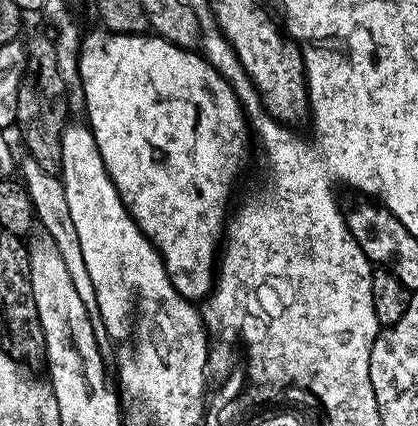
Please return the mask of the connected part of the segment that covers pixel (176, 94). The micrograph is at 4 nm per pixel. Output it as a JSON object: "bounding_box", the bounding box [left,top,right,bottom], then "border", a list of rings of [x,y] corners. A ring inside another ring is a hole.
{"bounding_box":[78,29,247,301],"border":[[[96,29],[86,34],[81,41],[78,53],[78,71],[81,78],[82,91],[85,94],[84,114],[89,114],[87,126],[93,132],[95,145],[103,157],[103,165],[115,185],[121,198],[121,204],[129,210],[139,229],[156,247],[165,263],[167,273],[171,277],[171,285],[182,297],[190,301],[201,301],[215,287],[215,264],[219,259],[219,244],[223,239],[223,215],[221,219],[221,202],[229,195],[229,186],[237,179],[237,163],[245,159],[245,131],[247,135],[247,116],[244,107],[239,105],[237,95],[224,82],[221,75],[211,66],[204,55],[193,49],[177,47],[171,41],[161,39],[152,33],[140,35],[114,35],[104,29]]]}

